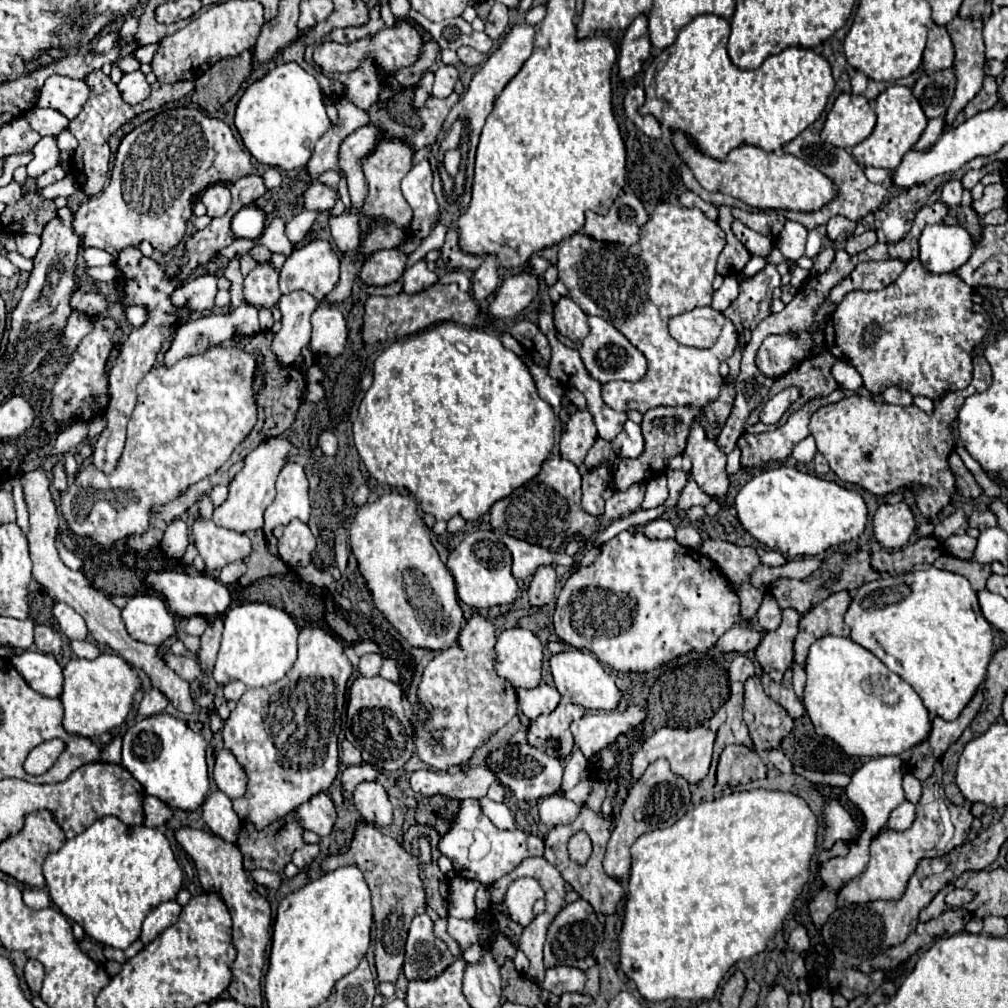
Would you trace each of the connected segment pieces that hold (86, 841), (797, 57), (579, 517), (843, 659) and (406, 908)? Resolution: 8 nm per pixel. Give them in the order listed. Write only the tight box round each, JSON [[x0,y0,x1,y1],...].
[[43,816,183,950],[641,14,835,160],[489,458,599,550],[803,636,931,758],[321,822,425,982]]

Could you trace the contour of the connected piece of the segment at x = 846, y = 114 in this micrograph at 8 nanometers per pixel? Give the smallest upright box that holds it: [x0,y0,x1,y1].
[821,94,875,148]

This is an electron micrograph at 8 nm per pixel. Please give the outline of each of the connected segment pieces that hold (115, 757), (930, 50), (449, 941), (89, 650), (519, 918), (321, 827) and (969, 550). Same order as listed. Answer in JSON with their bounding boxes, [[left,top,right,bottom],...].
[[101,735,122,764],[921,26,955,74],[435,918,461,954],[73,640,99,660],[505,878,543,926],[299,792,337,836],[945,534,977,560]]

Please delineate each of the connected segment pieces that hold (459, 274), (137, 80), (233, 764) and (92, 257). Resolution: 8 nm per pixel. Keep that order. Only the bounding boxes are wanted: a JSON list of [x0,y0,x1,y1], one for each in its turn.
[[439,270,471,292],[117,70,151,104],[213,748,247,800],[83,248,115,266]]

